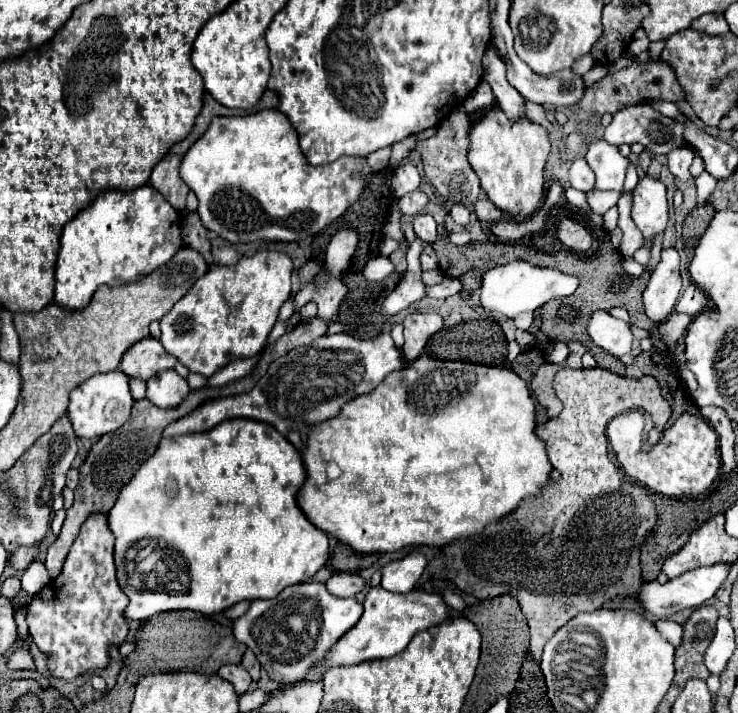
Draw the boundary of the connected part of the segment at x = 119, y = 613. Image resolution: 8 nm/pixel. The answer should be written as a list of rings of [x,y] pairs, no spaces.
[[[96,513],[92,515],[92,519],[88,519],[88,523],[84,523],[80,535],[76,537],[76,543],[72,545],[66,563],[62,567],[62,573],[56,579],[52,579],[48,587],[38,591],[30,601],[30,605],[26,607],[26,621],[30,627],[30,635],[36,647],[48,657],[48,671],[52,677],[70,683],[84,673],[96,673],[100,669],[106,669],[110,663],[108,655],[110,647],[120,647],[130,631],[128,619],[124,615],[128,597],[116,581],[112,553],[114,553],[114,535],[112,531],[108,531],[106,515]]]

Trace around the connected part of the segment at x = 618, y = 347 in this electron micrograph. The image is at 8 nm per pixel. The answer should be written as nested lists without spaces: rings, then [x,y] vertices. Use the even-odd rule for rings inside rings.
[[[596,311],[588,323],[590,339],[614,357],[622,357],[632,349],[632,331],[626,321],[614,319],[606,311]]]

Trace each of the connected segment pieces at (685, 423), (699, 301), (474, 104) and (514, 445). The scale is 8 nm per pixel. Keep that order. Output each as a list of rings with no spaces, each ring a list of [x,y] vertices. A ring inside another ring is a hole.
[[[636,409],[614,417],[608,423],[606,435],[618,463],[624,465],[624,471],[660,495],[674,499],[698,497],[710,489],[712,481],[720,473],[716,433],[698,415],[684,413],[652,447],[644,447],[644,413],[638,413]]]
[[[688,285],[686,291],[682,293],[682,297],[676,303],[676,311],[678,313],[686,313],[690,317],[698,315],[698,311],[704,311],[708,307],[708,299],[704,297],[704,293],[696,287],[696,285]]]
[[[482,83],[472,91],[472,95],[464,101],[464,107],[468,113],[476,113],[476,111],[484,111],[488,107],[492,107],[496,103],[494,95],[492,95],[492,89],[488,87],[488,83]]]
[[[420,355],[416,361],[410,361],[402,369],[388,373],[380,383],[380,387],[376,387],[372,393],[348,401],[336,417],[330,417],[324,423],[316,423],[316,427],[314,425],[310,427],[308,441],[302,451],[306,481],[304,487],[298,489],[296,501],[304,511],[304,515],[316,527],[334,535],[336,539],[350,545],[358,553],[390,553],[406,545],[442,547],[452,539],[460,539],[464,535],[476,535],[480,527],[486,527],[496,519],[502,519],[504,515],[508,515],[508,511],[514,511],[524,497],[540,493],[544,483],[550,479],[552,465],[548,463],[544,443],[534,435],[534,427],[536,427],[534,417],[536,417],[536,403],[530,397],[526,383],[514,371],[500,367],[476,367],[474,363],[440,363],[440,359]],[[328,463],[336,463],[340,467],[340,477],[336,479],[328,477],[326,473]]]

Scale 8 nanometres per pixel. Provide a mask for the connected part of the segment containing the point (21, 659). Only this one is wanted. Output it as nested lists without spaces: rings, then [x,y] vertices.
[[[18,647],[18,649],[6,659],[6,665],[8,665],[10,671],[14,671],[14,669],[36,669],[34,655],[32,655],[32,651],[28,651],[26,647]]]

